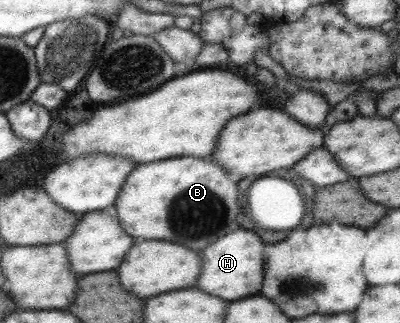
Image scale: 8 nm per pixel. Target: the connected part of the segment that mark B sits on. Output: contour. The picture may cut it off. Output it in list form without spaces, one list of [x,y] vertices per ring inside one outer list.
[[[184,156],[135,164],[111,208],[122,229],[135,239],[164,239],[202,249],[236,223],[236,183],[208,158]]]

